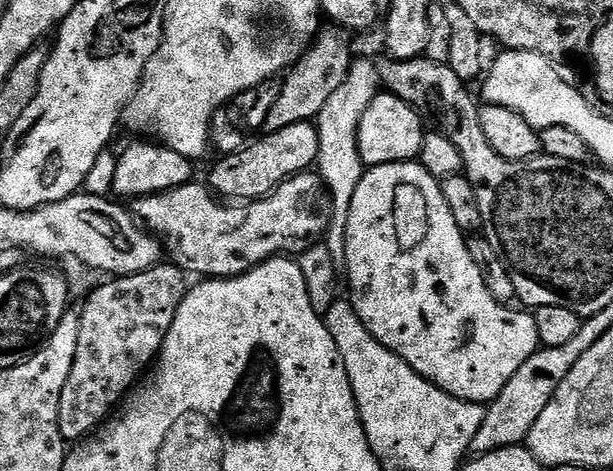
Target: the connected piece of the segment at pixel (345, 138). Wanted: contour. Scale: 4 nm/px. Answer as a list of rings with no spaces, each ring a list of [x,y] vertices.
[[[354,59],[349,65],[349,73],[343,78],[339,90],[327,98],[327,106],[316,118],[317,133],[319,134],[319,148],[317,150],[316,171],[319,173],[324,187],[327,189],[328,199],[333,200],[335,207],[341,214],[348,213],[351,198],[359,186],[361,177],[365,175],[367,166],[361,161],[357,149],[357,131],[359,122],[371,106],[371,102],[379,95],[379,68],[369,60]]]

